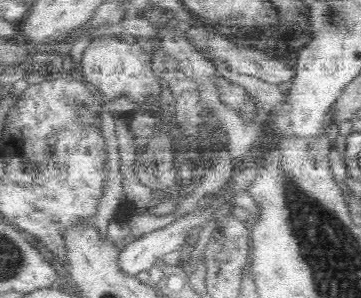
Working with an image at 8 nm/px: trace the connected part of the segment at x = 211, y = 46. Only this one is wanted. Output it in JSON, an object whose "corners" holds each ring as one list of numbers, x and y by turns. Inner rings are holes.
{"corners":[[189,27,187,31,182,31,181,34,186,42,190,43,197,52,209,55,211,60,215,62,215,65,225,65,231,72,251,75,251,77,254,77,259,81,273,83,273,85,278,85,285,81,291,82,295,75,294,67,287,69,287,67,283,67,281,63,269,59,269,55,265,55,265,53,261,53,261,51,255,51,255,49,249,49,249,47,235,45,233,41,229,41,229,39,223,37,223,35,217,35,215,31,209,31,209,29,203,29,203,27],[265,59,267,59,267,61,265,61],[269,61,271,61,273,65,269,65]]}

